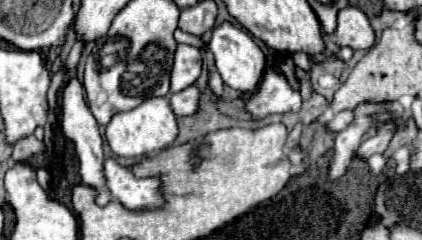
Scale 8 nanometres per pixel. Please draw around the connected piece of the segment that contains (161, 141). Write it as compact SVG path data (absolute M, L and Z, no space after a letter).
M146 99L142 105L138 105L132 111L118 113L112 117L110 125L106 127L106 141L110 149L120 157L144 157L158 153L174 143L178 135L176 115L172 113L166 99Z

